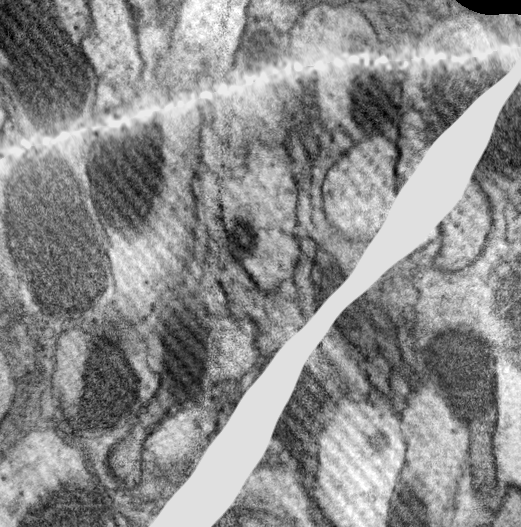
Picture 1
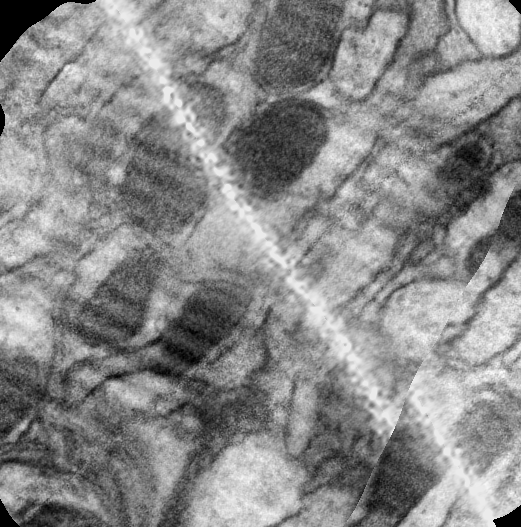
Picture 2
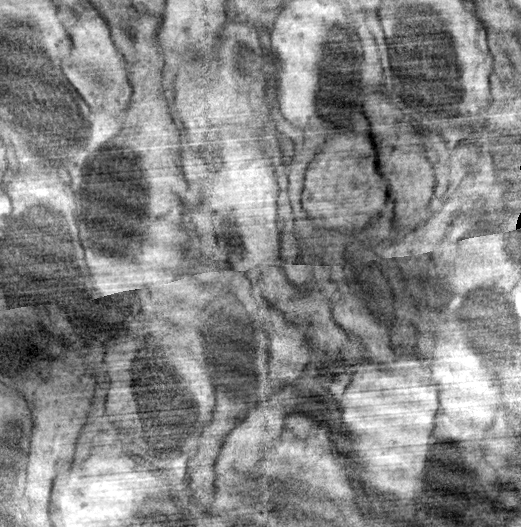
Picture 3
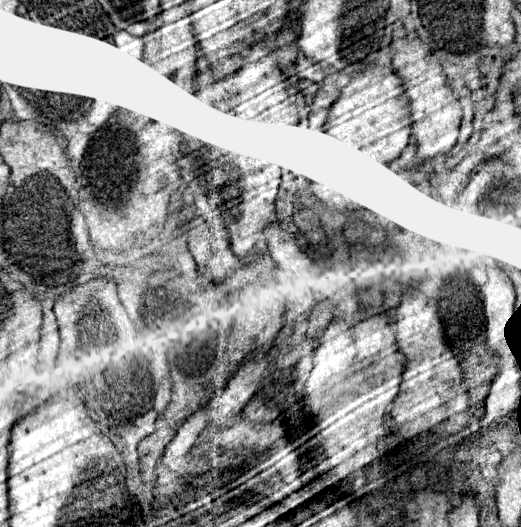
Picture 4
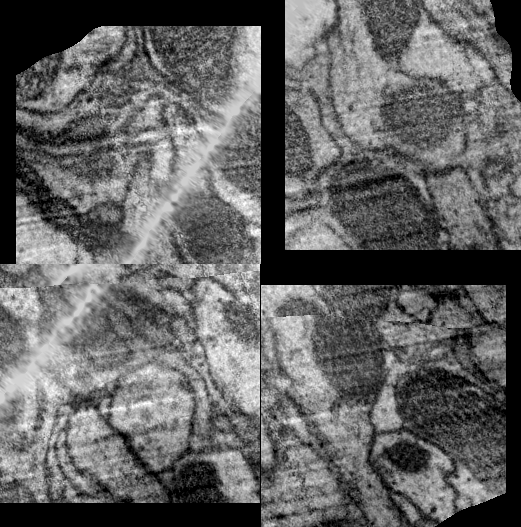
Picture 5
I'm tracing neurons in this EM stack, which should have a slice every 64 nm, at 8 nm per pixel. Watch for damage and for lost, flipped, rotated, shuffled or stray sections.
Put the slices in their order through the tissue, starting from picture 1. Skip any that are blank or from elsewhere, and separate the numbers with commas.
1, 2, 3, 5, 4

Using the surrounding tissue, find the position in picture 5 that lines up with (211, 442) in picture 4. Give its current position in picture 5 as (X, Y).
(135, 179)

